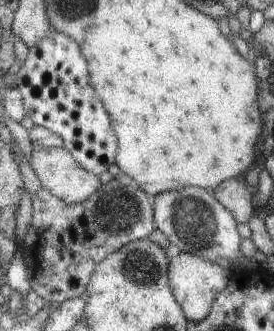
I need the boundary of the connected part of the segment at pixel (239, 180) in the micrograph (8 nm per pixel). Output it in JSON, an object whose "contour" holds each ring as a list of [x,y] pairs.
{"contour":[[[243,176],[227,179],[227,181],[219,185],[216,192],[219,199],[235,215],[237,222],[248,222],[255,213],[253,202],[254,191],[245,183]]]}

